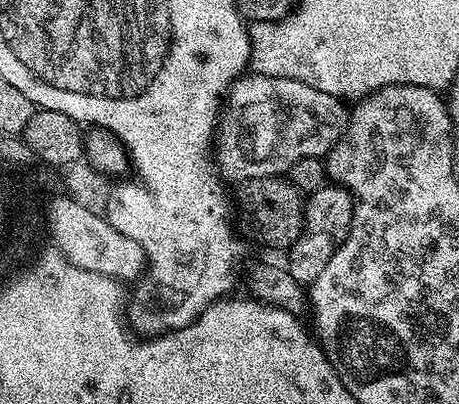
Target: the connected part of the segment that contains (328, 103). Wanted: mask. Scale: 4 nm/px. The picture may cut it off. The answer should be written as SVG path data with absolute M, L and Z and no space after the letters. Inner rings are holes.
M250 72L248 75L242 75L237 78L229 87L229 92L223 101L223 112L219 117L219 124L215 134L215 160L217 163L217 172L221 174L226 182L244 183L246 181L254 181L255 179L263 179L264 177L279 177L288 174L289 168L295 163L299 163L299 159L304 157L324 158L329 152L337 146L337 141L345 133L345 128L349 126L350 110L347 108L346 102L335 95L327 95L327 91L319 91L315 87L311 87L302 81L295 79L287 79L286 77L268 77L267 75L259 75Z

